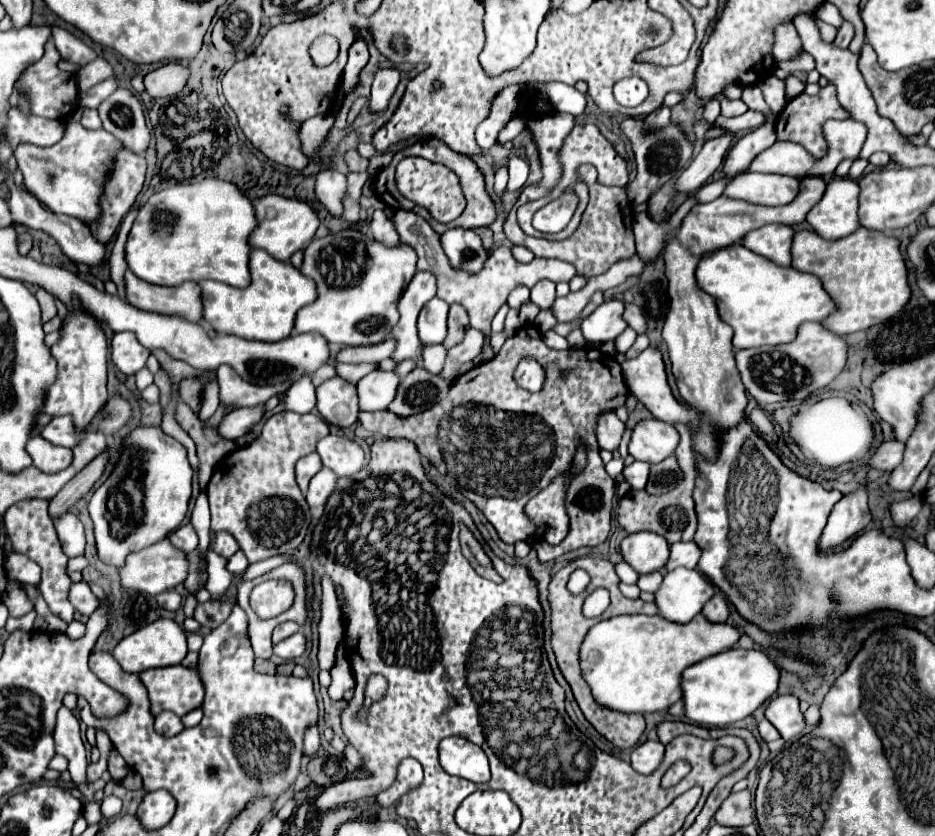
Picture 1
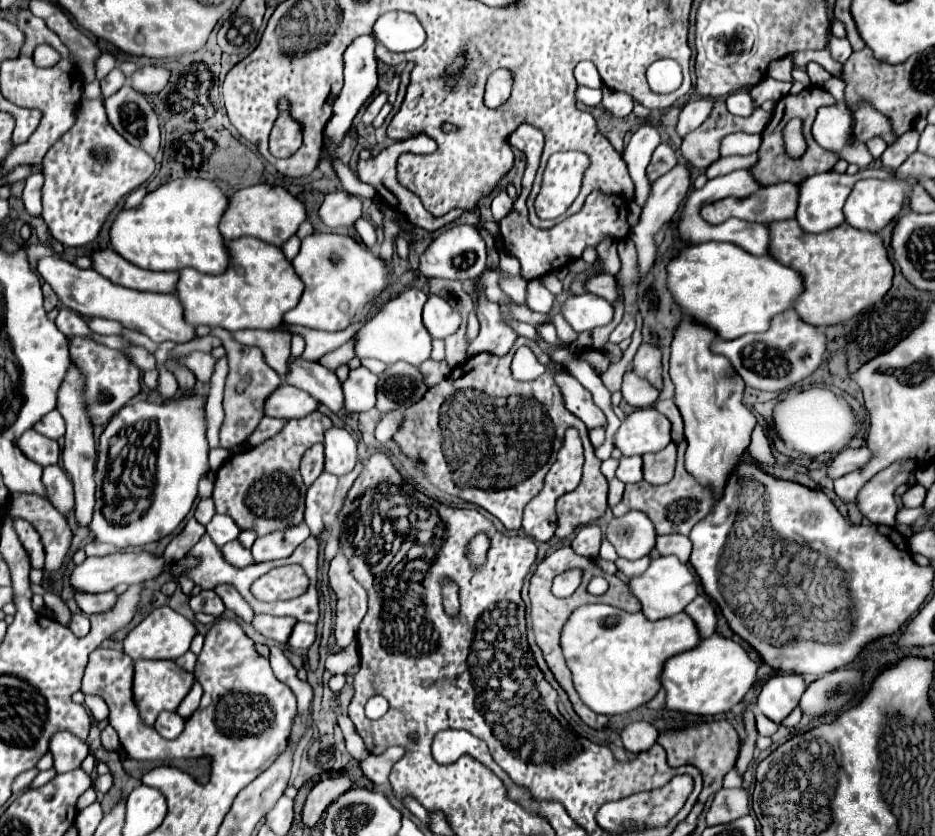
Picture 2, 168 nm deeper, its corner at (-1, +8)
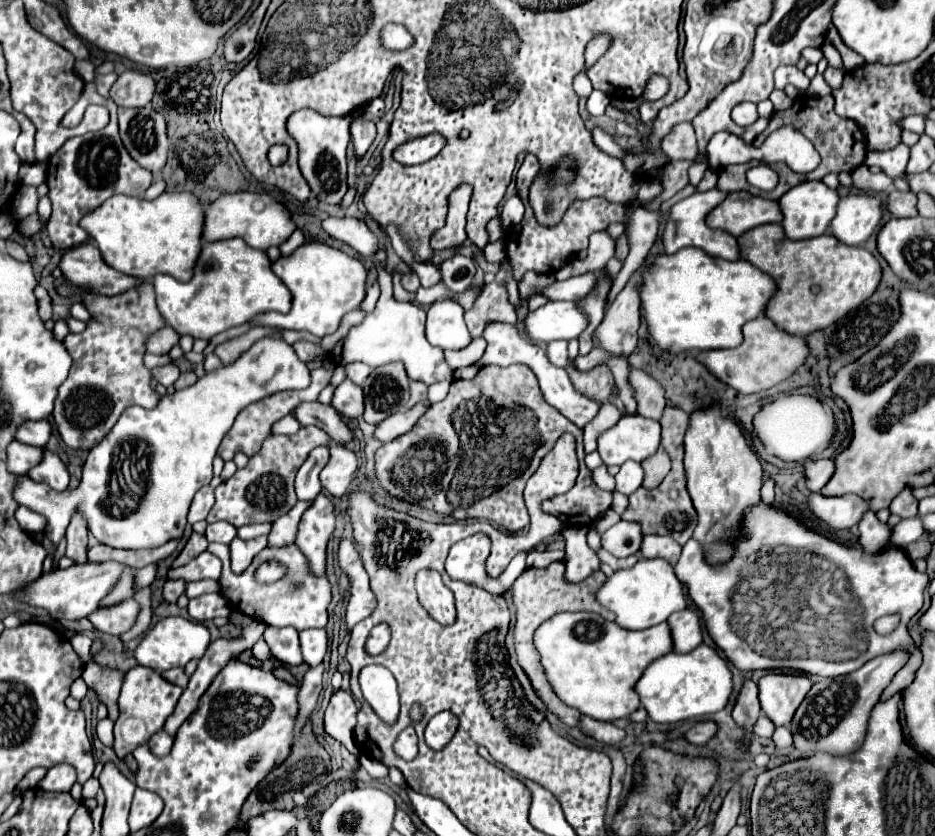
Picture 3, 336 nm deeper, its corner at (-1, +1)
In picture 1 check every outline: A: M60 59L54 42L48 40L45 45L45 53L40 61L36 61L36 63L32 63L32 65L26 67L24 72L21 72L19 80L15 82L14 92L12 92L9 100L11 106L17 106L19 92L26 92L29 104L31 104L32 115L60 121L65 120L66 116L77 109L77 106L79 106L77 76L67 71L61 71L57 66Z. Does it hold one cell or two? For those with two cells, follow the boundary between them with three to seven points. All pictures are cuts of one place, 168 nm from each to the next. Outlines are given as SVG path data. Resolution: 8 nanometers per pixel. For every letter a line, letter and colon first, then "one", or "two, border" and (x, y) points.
A: one

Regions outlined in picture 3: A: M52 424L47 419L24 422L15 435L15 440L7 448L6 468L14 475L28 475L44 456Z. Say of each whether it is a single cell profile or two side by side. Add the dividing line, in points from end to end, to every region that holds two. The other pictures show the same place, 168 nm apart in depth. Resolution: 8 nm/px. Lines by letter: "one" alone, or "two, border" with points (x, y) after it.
A: two, border (15, 440), (30, 444), (44, 448)

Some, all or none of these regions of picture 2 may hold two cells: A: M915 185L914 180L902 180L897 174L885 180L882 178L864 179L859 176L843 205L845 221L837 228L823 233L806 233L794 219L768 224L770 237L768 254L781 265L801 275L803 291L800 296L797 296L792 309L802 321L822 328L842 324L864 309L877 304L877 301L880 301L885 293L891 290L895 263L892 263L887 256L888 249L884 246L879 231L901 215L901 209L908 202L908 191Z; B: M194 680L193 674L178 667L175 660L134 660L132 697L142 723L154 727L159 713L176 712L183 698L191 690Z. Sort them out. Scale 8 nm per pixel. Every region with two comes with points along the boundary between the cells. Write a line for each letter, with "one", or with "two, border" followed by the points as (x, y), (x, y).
A: two, border (843, 222), (861, 228), (878, 234)
B: one

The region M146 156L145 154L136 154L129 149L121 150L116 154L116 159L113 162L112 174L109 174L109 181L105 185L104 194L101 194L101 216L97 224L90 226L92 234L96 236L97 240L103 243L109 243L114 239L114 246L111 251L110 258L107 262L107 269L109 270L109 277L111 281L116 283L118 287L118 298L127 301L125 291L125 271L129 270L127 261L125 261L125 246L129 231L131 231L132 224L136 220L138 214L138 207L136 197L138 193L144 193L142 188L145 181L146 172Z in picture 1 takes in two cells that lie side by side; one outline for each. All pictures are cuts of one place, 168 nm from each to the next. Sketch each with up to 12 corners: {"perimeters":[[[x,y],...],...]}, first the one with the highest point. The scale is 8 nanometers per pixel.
{"perimeters":[[[144,153],[116,154],[101,194],[97,240],[114,239],[145,191]],[[138,207],[127,213],[107,262],[109,277],[118,287],[118,298],[127,301],[125,246]]]}

